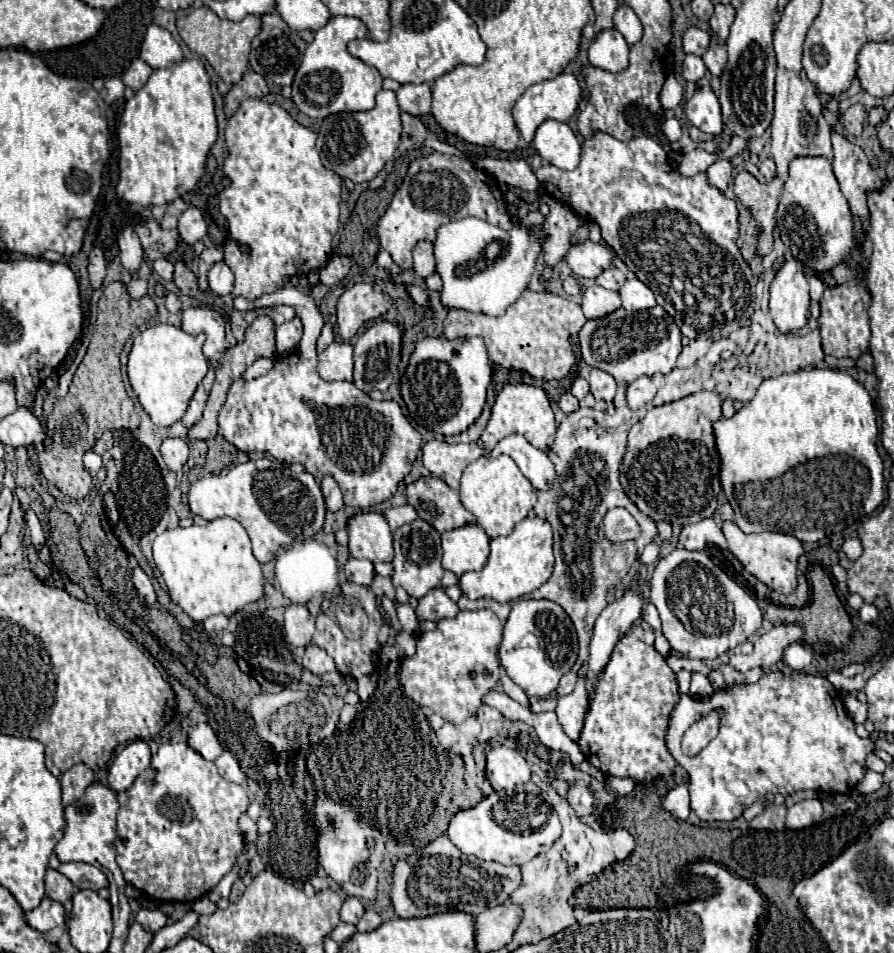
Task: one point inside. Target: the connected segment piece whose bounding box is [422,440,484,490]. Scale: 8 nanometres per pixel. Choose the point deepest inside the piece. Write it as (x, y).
(443, 460)

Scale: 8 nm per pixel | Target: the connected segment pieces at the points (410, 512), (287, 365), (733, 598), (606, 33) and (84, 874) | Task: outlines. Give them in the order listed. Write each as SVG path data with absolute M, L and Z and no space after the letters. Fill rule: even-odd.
M408 504L406 506L400 506L400 508L390 506L390 508L384 510L384 518L390 524L390 530L396 532L402 524L410 524L410 522L416 520L416 510L410 508Z
M286 284L282 292L264 296L250 304L242 296L234 298L236 310L252 310L256 306L286 304L296 310L304 324L304 336L294 354L278 358L274 368L256 380L236 380L220 410L220 434L238 450L268 452L284 464L304 464L320 482L324 474L332 474L344 494L344 504L356 510L368 510L388 500L422 446L420 434L392 400L376 402L368 394L354 388L352 382L326 382L316 372L316 338L324 326L324 318L310 292L300 292Z
M676 548L668 556L660 558L660 562L656 564L650 580L650 602L660 612L662 634L670 642L672 650L680 652L684 658L714 660L732 646L730 634L734 630L738 630L738 642L742 642L762 626L762 612L756 600L748 592L744 592L734 580L730 580L706 554L690 552L684 548Z
M614 28L598 32L588 48L588 60L592 66L598 66L608 72L620 72L628 68L626 38Z
M70 862L70 864L60 864L58 868L60 874L64 874L76 888L90 888L90 890L100 890L108 886L106 876L90 864L84 862Z

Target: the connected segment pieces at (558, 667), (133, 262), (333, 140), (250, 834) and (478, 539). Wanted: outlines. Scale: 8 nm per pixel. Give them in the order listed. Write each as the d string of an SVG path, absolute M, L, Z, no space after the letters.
M518 600L504 624L504 638L500 644L500 664L512 682L516 682L528 696L546 698L558 686L558 680L568 672L578 656L578 640L570 616L550 600Z
M126 226L126 228L120 230L120 234L118 234L118 248L120 248L122 266L128 272L136 272L138 266L142 264L142 260L144 260L144 252L142 252L142 246L140 246L140 238L134 232L132 226Z
M380 90L372 110L340 112L324 118L316 140L316 150L328 170L340 174L342 178L350 178L352 182L370 182L382 166L392 160L400 142L400 132L402 124L396 94L390 90Z
M247 814L240 817L239 826L246 842L252 842L252 844L256 844L256 842L258 842L258 838L260 838L258 828L256 828L256 824L254 824L254 821L251 820Z
M466 524L442 534L442 566L456 576L470 570L480 570L490 554L490 538L478 524Z

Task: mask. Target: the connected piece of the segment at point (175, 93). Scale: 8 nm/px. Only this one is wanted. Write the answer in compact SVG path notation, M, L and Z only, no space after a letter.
M182 60L172 68L154 70L150 80L142 90L138 90L124 106L120 126L118 126L118 146L120 146L120 180L116 194L120 200L130 204L140 204L144 208L164 206L178 196L188 194L200 176L204 174L206 156L218 138L214 100L210 90L210 78L200 60Z

